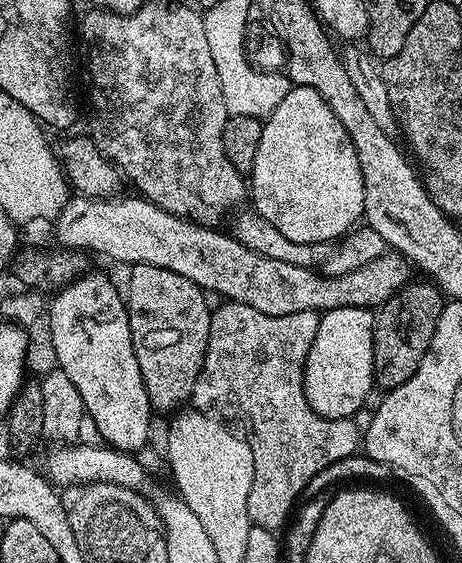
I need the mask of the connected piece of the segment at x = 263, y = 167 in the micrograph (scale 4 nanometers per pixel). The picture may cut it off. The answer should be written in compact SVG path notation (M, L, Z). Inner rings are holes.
M293 85L283 101L264 120L259 153L255 153L255 165L251 172L251 203L257 214L271 221L279 233L284 233L290 241L304 243L340 240L354 230L364 216L363 169L359 169L355 145L347 129L339 123L339 117L331 113L331 105L327 105L315 89Z

